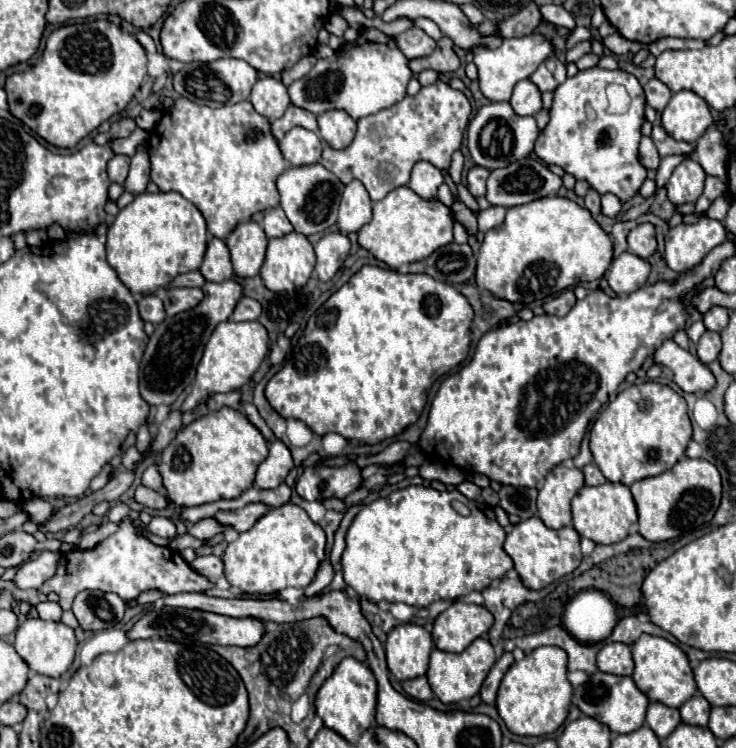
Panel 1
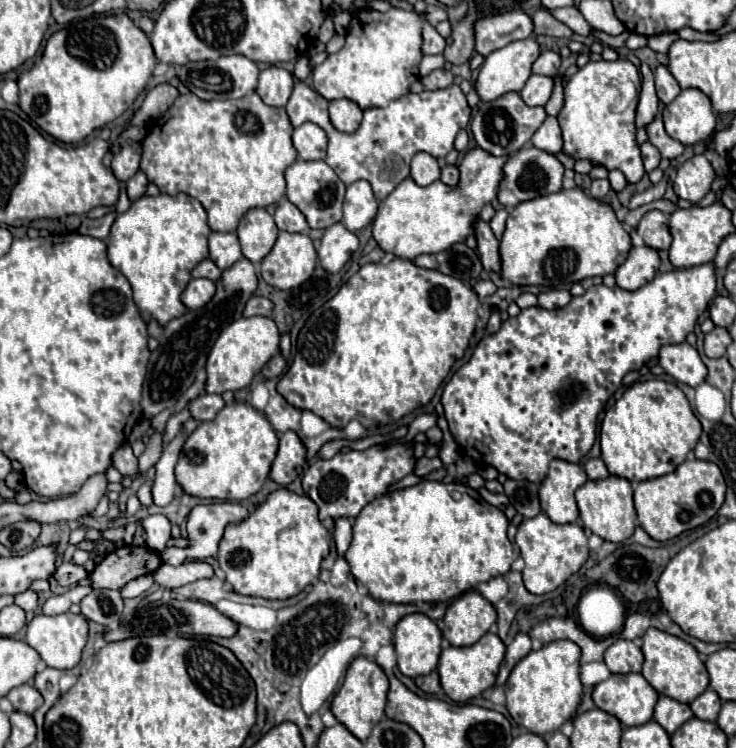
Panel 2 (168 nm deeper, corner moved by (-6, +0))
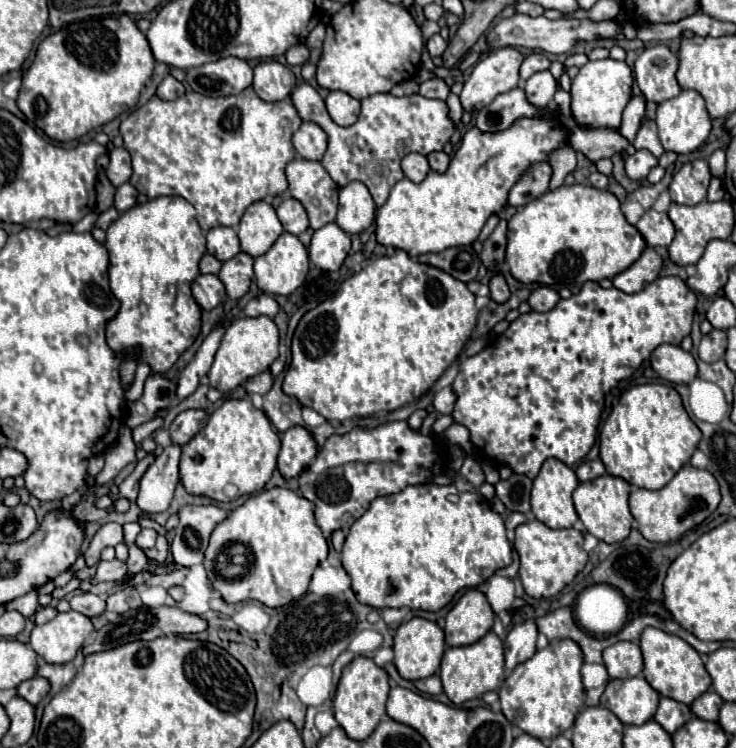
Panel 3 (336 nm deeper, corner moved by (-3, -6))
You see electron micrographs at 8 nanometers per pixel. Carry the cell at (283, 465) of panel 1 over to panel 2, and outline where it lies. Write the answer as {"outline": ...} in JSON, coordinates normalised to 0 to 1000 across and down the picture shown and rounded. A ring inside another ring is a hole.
{"outline":[[[389,576],[380,584],[380,600],[372,614],[367,638],[380,648],[391,648],[410,632],[413,622],[416,622],[416,598],[410,587],[399,576]]]}

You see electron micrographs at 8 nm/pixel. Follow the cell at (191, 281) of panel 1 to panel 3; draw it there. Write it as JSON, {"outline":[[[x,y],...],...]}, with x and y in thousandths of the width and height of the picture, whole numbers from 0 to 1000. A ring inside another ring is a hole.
{"outline":[[[276,341],[276,346],[273,346],[273,352],[270,352],[270,365],[273,368],[281,368],[281,365],[287,365],[287,368],[295,368],[298,365],[298,357],[300,357],[300,352],[289,344],[289,341]]]}

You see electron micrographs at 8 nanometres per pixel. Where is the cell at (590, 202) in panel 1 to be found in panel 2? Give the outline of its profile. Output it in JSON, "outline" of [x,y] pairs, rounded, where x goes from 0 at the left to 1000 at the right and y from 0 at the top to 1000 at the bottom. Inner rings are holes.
{"outline":[[[807,239],[804,250],[802,250],[802,261],[807,266],[818,266],[821,261],[826,261],[829,255],[829,242],[826,239]]]}

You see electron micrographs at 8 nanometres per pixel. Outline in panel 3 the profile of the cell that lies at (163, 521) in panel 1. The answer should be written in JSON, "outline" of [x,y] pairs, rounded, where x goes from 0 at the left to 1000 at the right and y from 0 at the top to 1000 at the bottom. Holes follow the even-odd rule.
{"outline":[[[192,707],[189,718],[186,718],[186,729],[192,734],[202,734],[202,731],[211,731],[211,721],[213,721],[213,710],[211,707]]]}

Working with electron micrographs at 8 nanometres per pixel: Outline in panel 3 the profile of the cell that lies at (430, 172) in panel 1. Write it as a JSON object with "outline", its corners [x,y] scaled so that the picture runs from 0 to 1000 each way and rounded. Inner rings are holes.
{"outline":[[[556,205],[556,207],[550,207],[548,215],[545,215],[545,223],[548,223],[550,237],[558,239],[561,245],[572,245],[572,242],[580,237],[580,231],[583,231],[583,218],[580,218],[580,213],[577,213],[575,207],[569,207],[569,205]]]}

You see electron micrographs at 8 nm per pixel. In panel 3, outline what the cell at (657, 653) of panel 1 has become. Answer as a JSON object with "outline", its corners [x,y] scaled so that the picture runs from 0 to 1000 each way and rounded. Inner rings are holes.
{"outline":[[[879,838],[871,849],[868,865],[871,865],[874,881],[876,881],[874,905],[895,929],[939,943],[950,929],[955,929],[966,918],[966,905],[958,897],[952,876],[936,860],[923,854],[920,849],[909,849],[898,841]]]}

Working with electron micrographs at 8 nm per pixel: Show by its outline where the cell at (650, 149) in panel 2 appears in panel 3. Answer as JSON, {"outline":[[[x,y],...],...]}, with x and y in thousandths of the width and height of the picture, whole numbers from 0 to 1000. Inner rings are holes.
{"outline":[[[871,199],[871,202],[865,202],[863,207],[855,207],[855,210],[849,213],[849,231],[852,231],[857,239],[868,242],[868,239],[876,239],[879,231],[882,231],[890,221],[893,221],[893,210],[887,210],[882,202]]]}

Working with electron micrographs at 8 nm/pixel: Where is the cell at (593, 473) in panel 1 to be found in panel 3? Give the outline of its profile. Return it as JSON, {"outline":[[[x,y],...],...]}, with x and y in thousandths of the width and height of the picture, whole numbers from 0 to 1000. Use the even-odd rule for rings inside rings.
{"outline":[[[808,614],[808,616],[792,616],[781,624],[781,632],[787,638],[787,643],[806,643],[811,638],[817,638],[822,632],[822,624],[817,619],[817,614]]]}

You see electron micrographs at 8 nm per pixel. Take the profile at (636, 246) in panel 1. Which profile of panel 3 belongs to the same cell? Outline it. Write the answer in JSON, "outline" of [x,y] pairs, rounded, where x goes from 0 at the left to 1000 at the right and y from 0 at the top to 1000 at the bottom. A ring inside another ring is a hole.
{"outline":[[[879,279],[865,298],[865,306],[882,330],[909,330],[917,317],[917,306],[906,285],[893,285],[890,279]]]}

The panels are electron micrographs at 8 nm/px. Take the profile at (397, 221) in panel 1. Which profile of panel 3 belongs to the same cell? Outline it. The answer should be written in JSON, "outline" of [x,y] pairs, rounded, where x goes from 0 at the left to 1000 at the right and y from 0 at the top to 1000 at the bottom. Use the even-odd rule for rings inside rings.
{"outline":[[[705,159],[681,178],[637,172],[602,234],[583,229],[569,247],[545,239],[531,253],[526,271],[512,279],[512,325],[548,333],[561,346],[575,338],[605,336],[607,330],[640,328],[651,317],[662,290],[689,274],[689,258],[705,234],[719,221],[743,215],[743,207],[768,191],[770,172],[760,162],[746,159]]]}

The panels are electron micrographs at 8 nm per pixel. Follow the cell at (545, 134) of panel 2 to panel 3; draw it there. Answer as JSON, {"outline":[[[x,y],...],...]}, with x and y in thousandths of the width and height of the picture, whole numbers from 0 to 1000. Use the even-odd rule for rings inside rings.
{"outline":[[[765,194],[757,197],[754,202],[749,202],[743,218],[751,223],[751,239],[749,239],[749,253],[757,253],[765,247],[765,239],[770,237],[770,231],[776,231],[784,221],[781,213],[781,202],[776,194]]]}

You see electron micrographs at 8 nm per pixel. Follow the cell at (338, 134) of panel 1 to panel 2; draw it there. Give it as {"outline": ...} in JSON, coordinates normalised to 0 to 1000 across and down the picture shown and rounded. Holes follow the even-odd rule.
{"outline":[[[476,132],[448,135],[448,162],[459,175],[481,178],[492,162],[492,146]]]}

